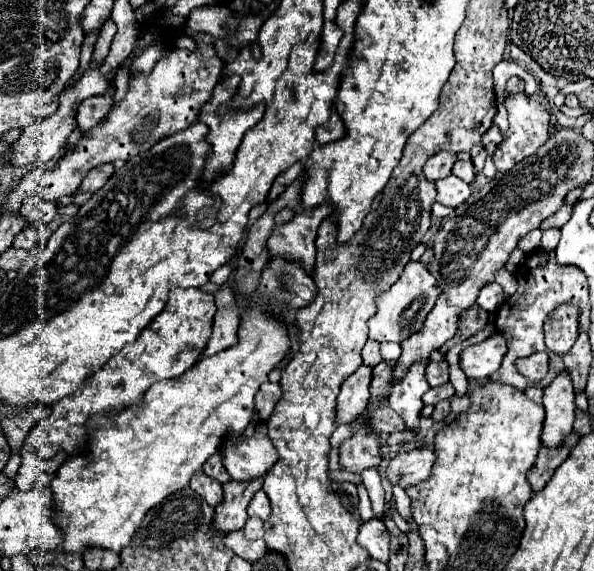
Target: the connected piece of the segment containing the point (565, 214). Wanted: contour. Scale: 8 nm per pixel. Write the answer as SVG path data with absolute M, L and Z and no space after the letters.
M565 204L562 205L560 210L556 212L556 216L552 216L552 218L546 218L542 224L540 224L540 228L542 230L548 230L548 228L552 228L552 226L562 226L562 224L566 224L568 220L571 218L572 214L572 206L567 206Z

